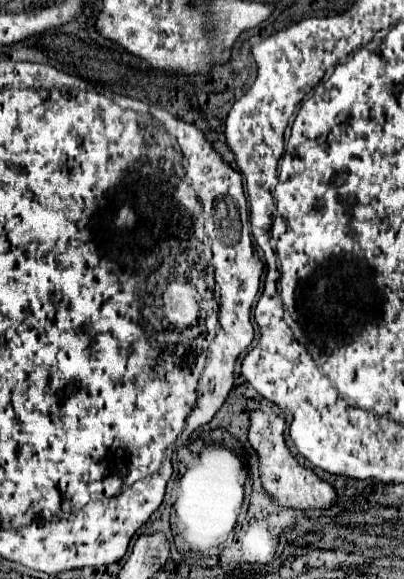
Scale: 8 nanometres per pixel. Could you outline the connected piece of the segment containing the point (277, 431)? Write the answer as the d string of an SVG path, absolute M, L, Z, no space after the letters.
M256 409L250 413L250 427L248 427L248 441L254 447L260 463L260 477L262 477L262 489L282 507L282 509L330 509L336 505L336 489L322 481L316 473L304 466L298 465L298 461L292 457L290 449L284 441L284 417L276 415L274 411Z

